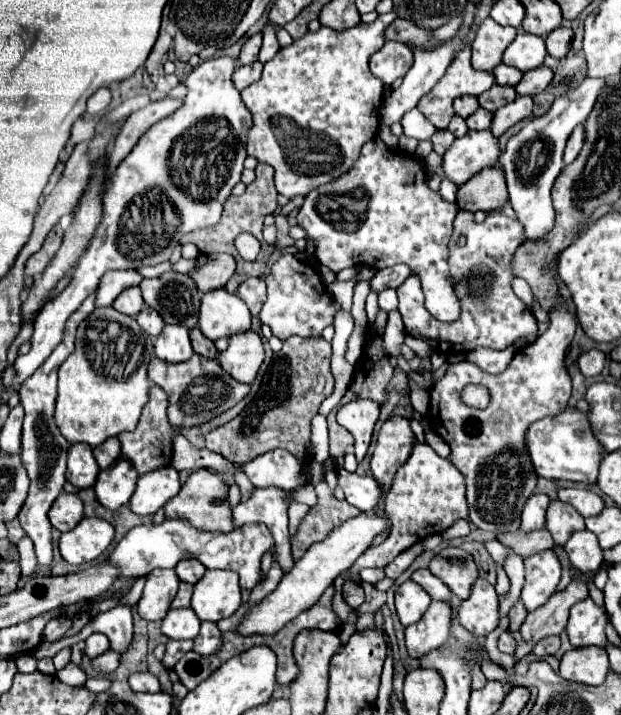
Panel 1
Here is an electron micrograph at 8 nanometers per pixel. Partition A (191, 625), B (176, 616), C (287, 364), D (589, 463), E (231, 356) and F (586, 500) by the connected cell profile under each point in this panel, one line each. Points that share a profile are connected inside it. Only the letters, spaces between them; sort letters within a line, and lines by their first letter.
A B
C
D
E
F

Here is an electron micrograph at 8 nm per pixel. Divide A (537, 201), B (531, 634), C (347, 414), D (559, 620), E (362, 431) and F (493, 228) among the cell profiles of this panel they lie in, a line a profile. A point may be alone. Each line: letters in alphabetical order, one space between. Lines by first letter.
A
B D
C E
F

